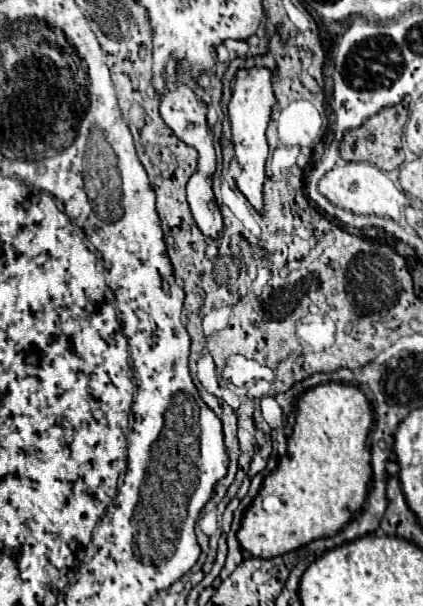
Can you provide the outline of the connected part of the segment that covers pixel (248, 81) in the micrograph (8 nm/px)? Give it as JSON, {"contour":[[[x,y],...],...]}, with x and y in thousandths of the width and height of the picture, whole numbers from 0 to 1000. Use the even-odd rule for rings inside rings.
{"contour":[[[593,111],[565,114],[546,137],[546,163],[541,163],[541,203],[546,203],[546,236],[556,246],[556,266],[565,269],[565,292],[556,295],[560,312],[584,325],[584,332],[603,342],[608,351],[622,351],[622,302],[626,302],[626,266],[636,256],[636,236],[626,216],[641,200],[645,173],[655,170],[645,150],[645,124],[650,114],[636,111]]]}

